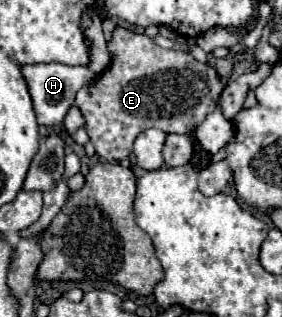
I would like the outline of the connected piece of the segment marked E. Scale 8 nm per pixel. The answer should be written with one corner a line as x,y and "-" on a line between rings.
121,26
113,30
107,50
111,64
93,86
83,86
75,98
95,152
107,162
127,158
133,140
147,128
159,128
167,134
191,134
215,110
225,88
215,68
197,62
189,52
159,48
149,36

